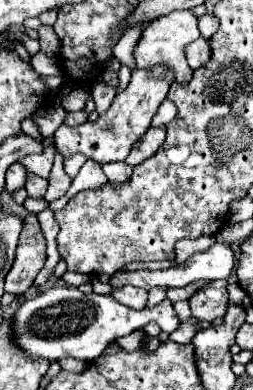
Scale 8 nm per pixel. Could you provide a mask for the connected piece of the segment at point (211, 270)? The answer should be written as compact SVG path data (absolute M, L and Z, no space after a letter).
M214 243L208 251L202 251L202 253L196 253L192 255L192 259L188 259L186 263L178 265L178 267L172 267L172 269L166 269L166 271L148 271L148 269L140 269L140 271L130 271L130 273L116 273L110 283L112 287L122 287L122 285L134 285L134 287L140 287L140 289L154 289L154 287L164 287L164 289L174 289L174 287L186 287L198 279L204 279L204 281L216 281L216 279L226 279L230 273L232 273L232 267L234 267L234 253L230 249L228 243Z

